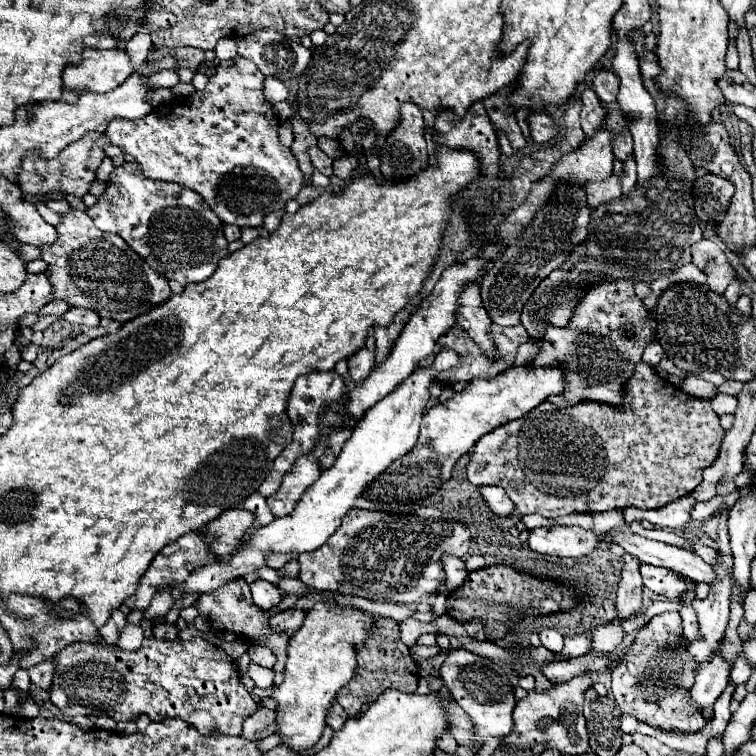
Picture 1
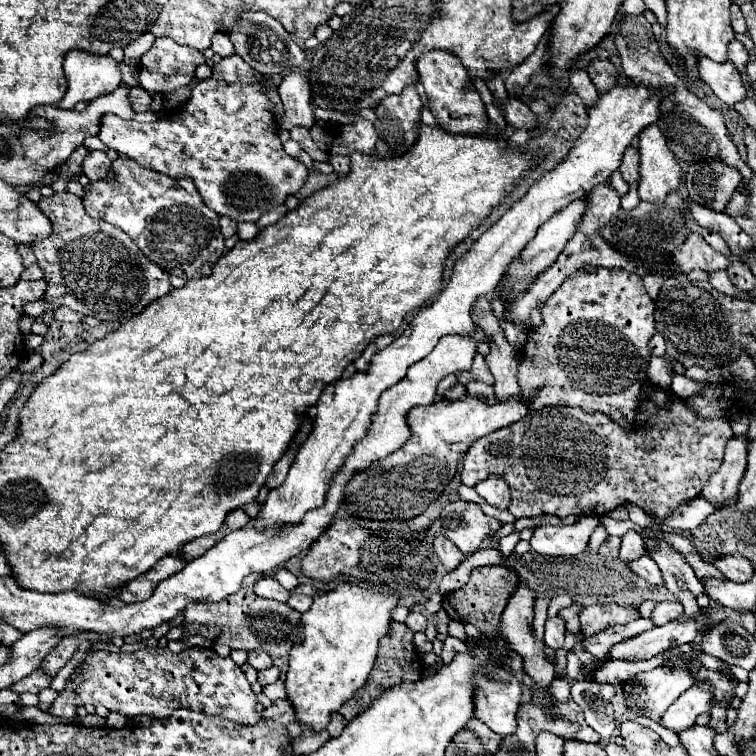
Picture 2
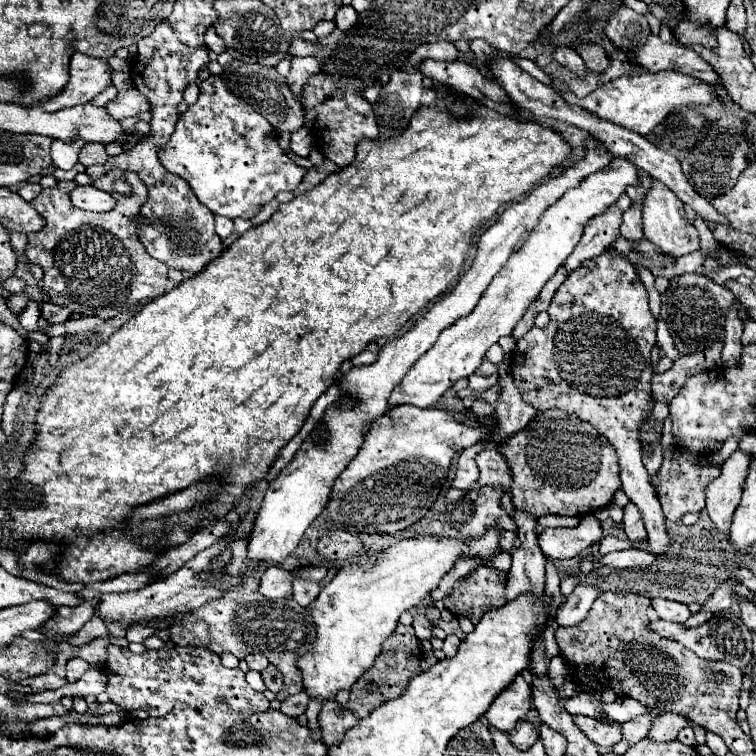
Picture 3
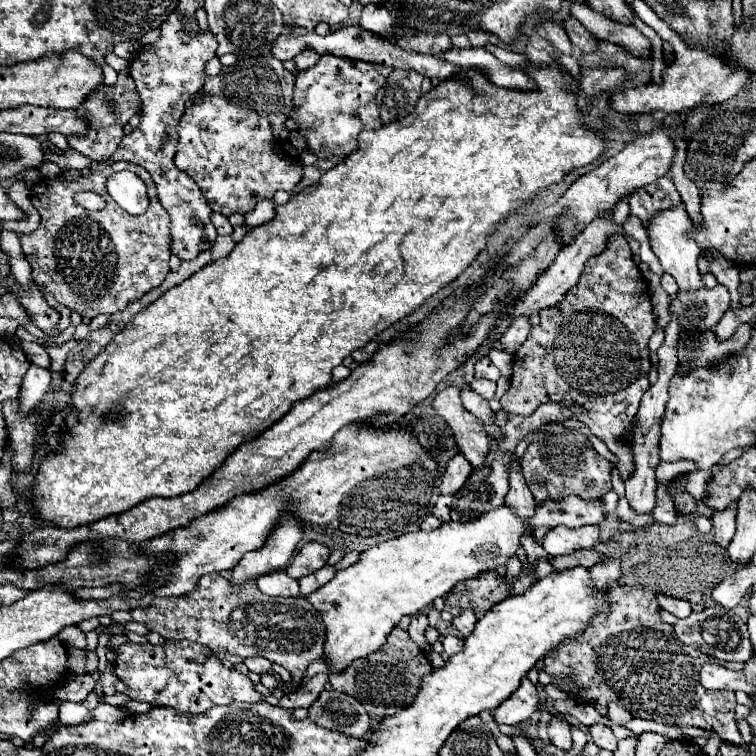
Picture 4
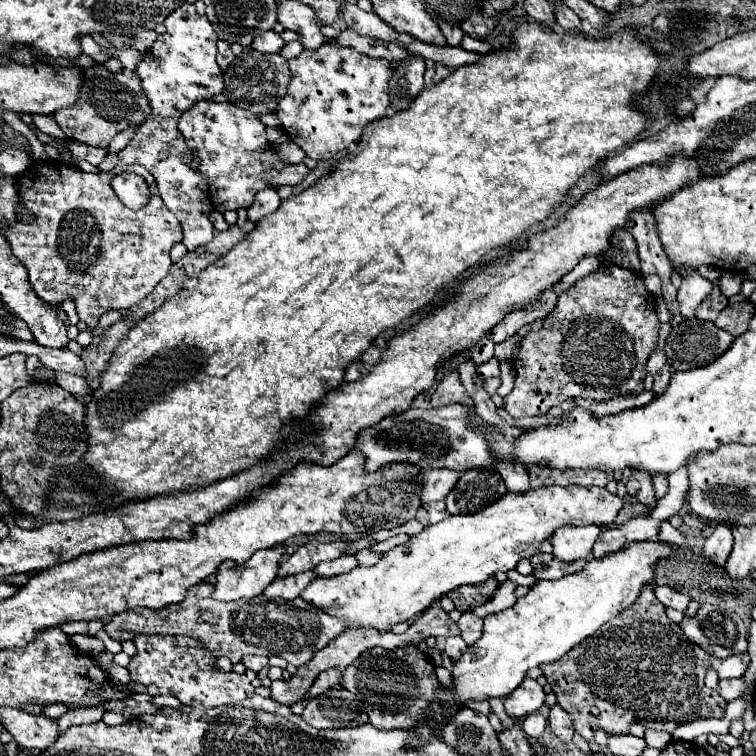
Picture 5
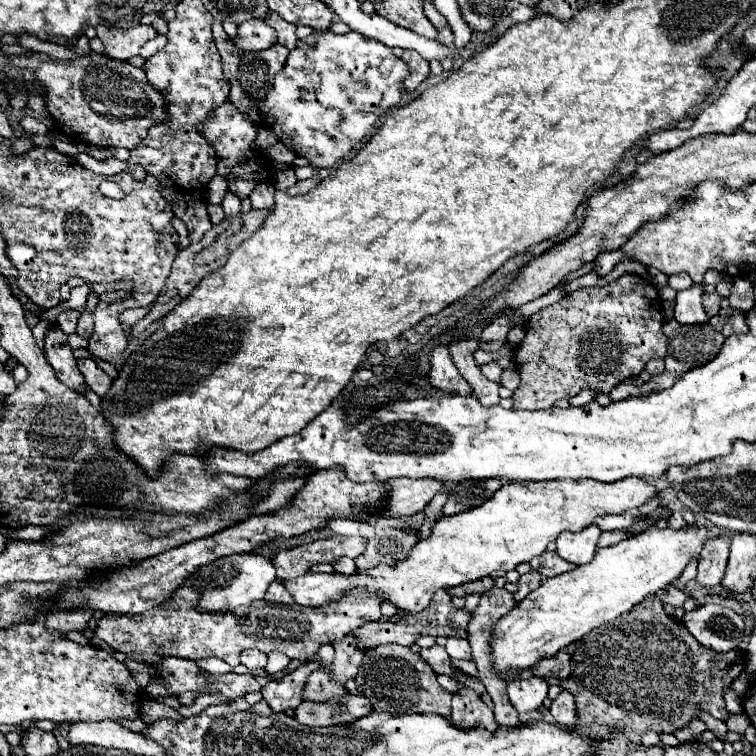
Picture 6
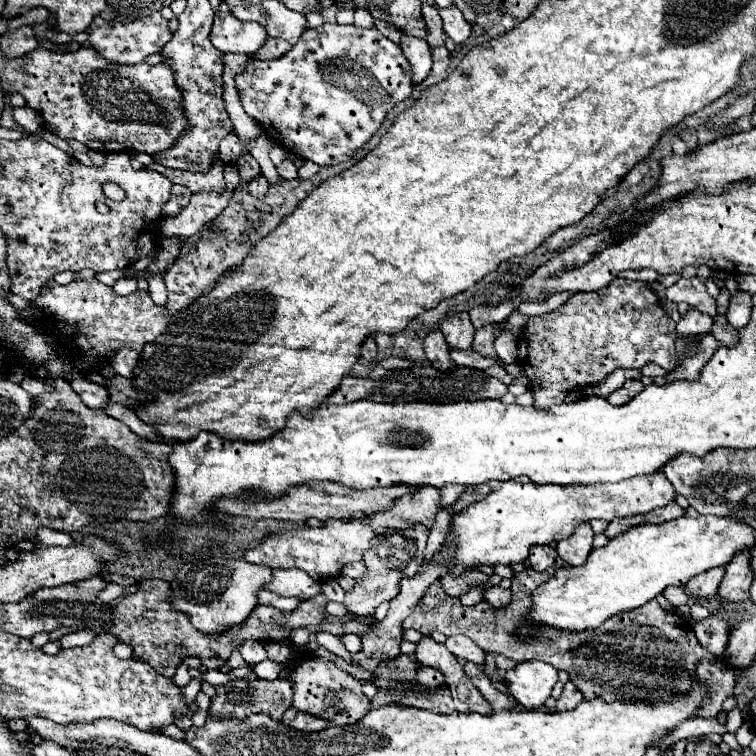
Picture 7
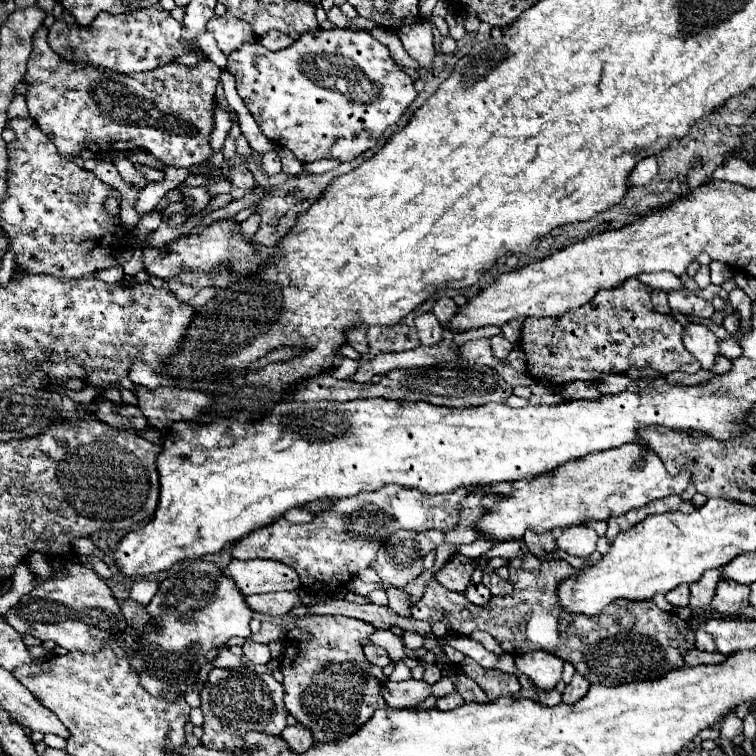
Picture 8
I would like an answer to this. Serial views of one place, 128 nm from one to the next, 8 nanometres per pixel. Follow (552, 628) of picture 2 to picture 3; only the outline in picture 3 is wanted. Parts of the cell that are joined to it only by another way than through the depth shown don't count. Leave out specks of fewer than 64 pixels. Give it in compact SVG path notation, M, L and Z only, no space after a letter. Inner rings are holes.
M580 584L580 586L576 586L574 592L558 608L556 624L568 628L568 626L574 626L574 624L582 622L586 618L588 610L592 608L592 602L596 600L598 594L600 594L598 586L592 586L592 584Z

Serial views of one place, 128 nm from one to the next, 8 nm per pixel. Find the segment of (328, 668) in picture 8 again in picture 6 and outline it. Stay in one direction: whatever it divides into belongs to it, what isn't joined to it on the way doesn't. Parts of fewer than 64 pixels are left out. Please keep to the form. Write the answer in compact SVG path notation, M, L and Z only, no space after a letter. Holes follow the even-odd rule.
M326 668L312 672L308 676L308 684L304 688L304 698L312 700L312 702L326 702L326 700L332 702L334 698L340 698L344 694L348 694L344 690L344 686L338 684Z

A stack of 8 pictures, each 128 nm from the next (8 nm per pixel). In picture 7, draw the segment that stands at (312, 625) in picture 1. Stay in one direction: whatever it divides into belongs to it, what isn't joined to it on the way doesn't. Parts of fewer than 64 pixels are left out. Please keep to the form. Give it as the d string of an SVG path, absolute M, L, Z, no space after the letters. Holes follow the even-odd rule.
M654 472L648 476L634 476L630 480L622 480L618 484L594 484L594 486L560 486L560 484L532 484L532 482L518 482L518 480L508 480L508 482L500 482L496 486L494 492L488 494L488 498L480 500L478 504L470 504L464 512L452 516L450 520L450 532L448 538L442 542L440 552L446 558L448 564L448 572L452 572L454 576L460 576L466 570L478 568L480 564L484 566L496 566L496 564L504 564L504 566L512 566L518 562L524 562L528 558L528 550L534 544L550 544L550 542L558 542L562 538L572 536L572 532L576 530L578 524L582 522L590 522L594 518L612 522L614 518L626 518L626 516L634 516L634 514L646 514L654 508L666 506L670 502L674 502L676 492L672 488L672 484L666 480L664 474ZM454 538L454 550L450 552L448 540ZM276 568L272 570L272 582L266 584L264 588L276 594L282 594L282 596L294 596L300 600L308 600L322 592L322 582L312 580L304 570L298 570L298 568L290 568L290 570Z

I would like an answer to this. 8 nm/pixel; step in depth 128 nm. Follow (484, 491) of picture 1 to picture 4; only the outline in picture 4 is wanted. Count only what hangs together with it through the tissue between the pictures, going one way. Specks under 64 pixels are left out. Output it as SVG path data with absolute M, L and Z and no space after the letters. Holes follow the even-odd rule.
M454 386L444 388L436 394L432 402L434 410L450 424L456 444L474 468L486 466L486 456L490 452L490 438L482 422L472 416L460 402L460 390Z

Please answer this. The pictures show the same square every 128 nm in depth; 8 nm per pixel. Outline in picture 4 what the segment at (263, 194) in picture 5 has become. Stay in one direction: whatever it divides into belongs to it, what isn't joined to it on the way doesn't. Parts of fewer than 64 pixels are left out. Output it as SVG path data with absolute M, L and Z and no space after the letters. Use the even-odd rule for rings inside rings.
M262 200L260 204L256 204L256 208L252 212L244 214L244 218L246 218L246 224L250 228L260 226L260 224L272 220L274 218L274 202L272 200Z

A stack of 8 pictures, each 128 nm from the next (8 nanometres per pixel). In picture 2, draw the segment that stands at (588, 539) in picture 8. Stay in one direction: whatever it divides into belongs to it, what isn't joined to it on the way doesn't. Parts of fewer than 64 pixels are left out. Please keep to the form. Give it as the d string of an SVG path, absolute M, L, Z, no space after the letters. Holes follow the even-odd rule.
M596 516L578 518L572 526L536 526L530 538L530 546L538 554L546 556L576 556L586 550L588 538L596 528Z

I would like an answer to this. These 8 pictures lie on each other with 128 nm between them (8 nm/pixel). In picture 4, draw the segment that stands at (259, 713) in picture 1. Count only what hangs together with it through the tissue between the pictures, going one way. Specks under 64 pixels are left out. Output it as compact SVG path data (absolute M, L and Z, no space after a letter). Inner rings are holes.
M318 674L318 676L312 676L306 684L302 684L296 692L292 694L286 694L280 698L280 706L282 708L310 708L312 702L320 696L324 684L328 682L328 676L326 674Z

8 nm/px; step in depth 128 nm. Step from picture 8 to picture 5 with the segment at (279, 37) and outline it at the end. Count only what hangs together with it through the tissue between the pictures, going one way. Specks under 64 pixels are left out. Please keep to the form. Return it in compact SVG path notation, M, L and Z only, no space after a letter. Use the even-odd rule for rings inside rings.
M244 50L234 58L234 62L224 70L224 96L230 104L238 108L246 108L252 114L270 114L276 112L276 102L284 96L290 84L290 70L288 60L280 54L262 54L256 50Z

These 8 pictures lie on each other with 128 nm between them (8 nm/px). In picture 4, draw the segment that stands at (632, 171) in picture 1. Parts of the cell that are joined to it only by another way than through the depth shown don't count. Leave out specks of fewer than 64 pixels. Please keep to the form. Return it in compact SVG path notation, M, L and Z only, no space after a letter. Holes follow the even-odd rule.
M628 216L626 222L624 222L624 234L628 234L630 238L636 238L640 240L640 244L648 242L648 234L646 234L646 228L640 224L640 220L636 220L634 216Z

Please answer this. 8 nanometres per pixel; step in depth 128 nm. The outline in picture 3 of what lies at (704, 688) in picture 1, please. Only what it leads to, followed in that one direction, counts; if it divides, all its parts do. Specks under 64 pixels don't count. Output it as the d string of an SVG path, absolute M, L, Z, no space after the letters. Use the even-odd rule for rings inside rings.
M660 712L658 718L654 720L654 726L652 726L648 738L654 740L654 742L676 740L680 730L686 728L688 724L690 724L688 716L680 716L680 714L674 714L674 712Z

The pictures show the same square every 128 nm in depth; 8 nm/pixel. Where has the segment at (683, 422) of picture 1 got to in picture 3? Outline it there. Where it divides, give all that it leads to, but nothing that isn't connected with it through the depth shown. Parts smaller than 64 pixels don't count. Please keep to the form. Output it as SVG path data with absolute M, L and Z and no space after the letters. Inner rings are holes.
M550 408L538 412L536 418L528 422L528 428L508 436L504 442L498 442L496 450L508 462L514 474L514 508L528 512L532 516L546 516L546 514L560 514L560 516L584 516L606 508L614 492L622 488L620 484L620 466L616 460L616 450L612 444L604 440L588 422L578 420L560 408ZM478 442L466 450L462 450L460 454L460 460L458 460L458 472L456 472L456 478L452 482L454 488L460 488L460 490L470 490L474 488L474 484L478 482L478 468L476 468L476 462L474 462L474 456L484 450L484 444ZM676 448L670 458L662 460L660 472L650 476L652 486L656 488L658 500L662 504L664 518L676 522L688 512L702 512L704 510L706 486L720 474L720 464L708 464L702 460L704 460L704 456L700 456L700 454L688 452L686 448Z

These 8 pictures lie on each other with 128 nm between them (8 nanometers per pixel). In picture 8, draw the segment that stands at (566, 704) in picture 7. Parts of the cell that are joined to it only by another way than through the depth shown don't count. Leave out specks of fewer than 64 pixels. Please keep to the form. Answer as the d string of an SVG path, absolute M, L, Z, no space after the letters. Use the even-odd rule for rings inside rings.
M574 674L572 682L566 686L566 690L564 690L564 694L562 694L562 702L566 702L566 704L578 702L578 700L588 692L588 688L590 688L590 682L588 682L584 676Z

